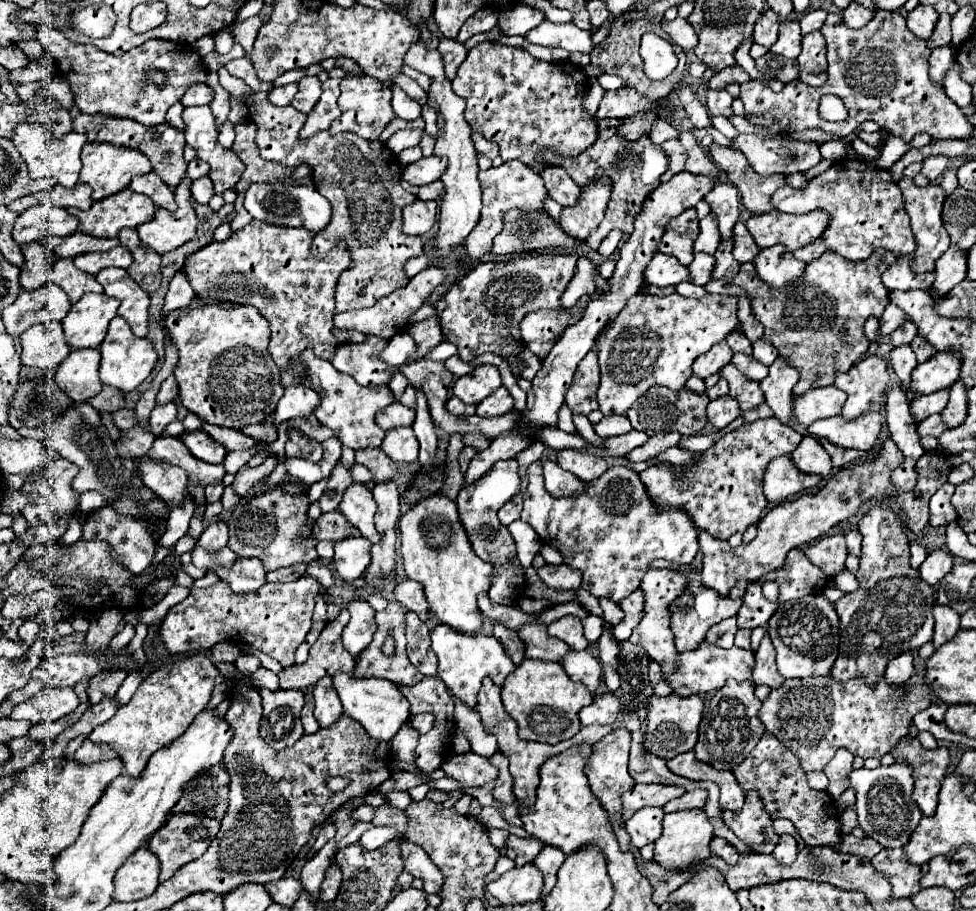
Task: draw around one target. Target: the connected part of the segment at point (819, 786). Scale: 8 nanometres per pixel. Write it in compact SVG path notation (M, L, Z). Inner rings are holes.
M810 772L810 774L806 774L806 776L808 776L808 784L812 789L818 791L827 789L829 780L822 772Z

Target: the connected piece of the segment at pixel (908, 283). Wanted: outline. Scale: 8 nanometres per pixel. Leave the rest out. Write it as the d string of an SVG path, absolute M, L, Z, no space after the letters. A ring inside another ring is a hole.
M914 254L900 258L894 266L890 266L884 274L882 274L882 282L888 290L930 290L932 282L934 282L934 272L926 272L926 274L914 274L910 268Z

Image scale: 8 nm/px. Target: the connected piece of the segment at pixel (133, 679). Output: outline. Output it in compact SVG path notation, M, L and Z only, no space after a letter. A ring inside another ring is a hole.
M130 672L130 676L124 680L124 684L120 686L120 690L116 692L118 708L120 708L120 706L124 706L124 704L132 698L132 694L134 694L134 692L136 692L136 688L140 686L140 682L142 682L142 672Z

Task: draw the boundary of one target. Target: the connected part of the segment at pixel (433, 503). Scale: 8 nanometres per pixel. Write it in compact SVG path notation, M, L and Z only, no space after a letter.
M434 494L412 506L400 516L400 540L406 576L424 586L430 614L440 624L448 624L458 632L478 632L482 628L482 616L476 606L476 596L480 592L488 592L492 564L474 554L468 534L458 518L456 502L448 496Z

